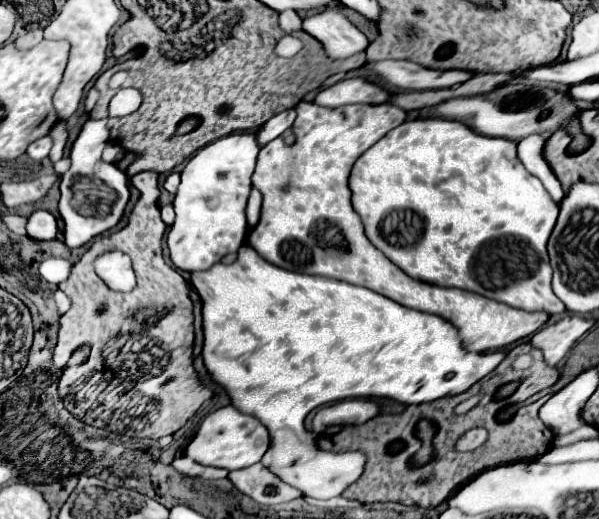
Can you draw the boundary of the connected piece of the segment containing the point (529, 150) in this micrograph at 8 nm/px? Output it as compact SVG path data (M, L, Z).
M532 134L528 138L524 138L522 142L518 142L518 158L520 162L526 166L526 170L530 174L534 174L536 178L542 180L542 184L546 186L546 190L550 192L550 196L560 202L560 198L564 198L564 192L560 188L558 178L554 176L554 172L550 170L550 166L546 164L544 156L542 156L542 146L544 146L544 138L538 134Z

